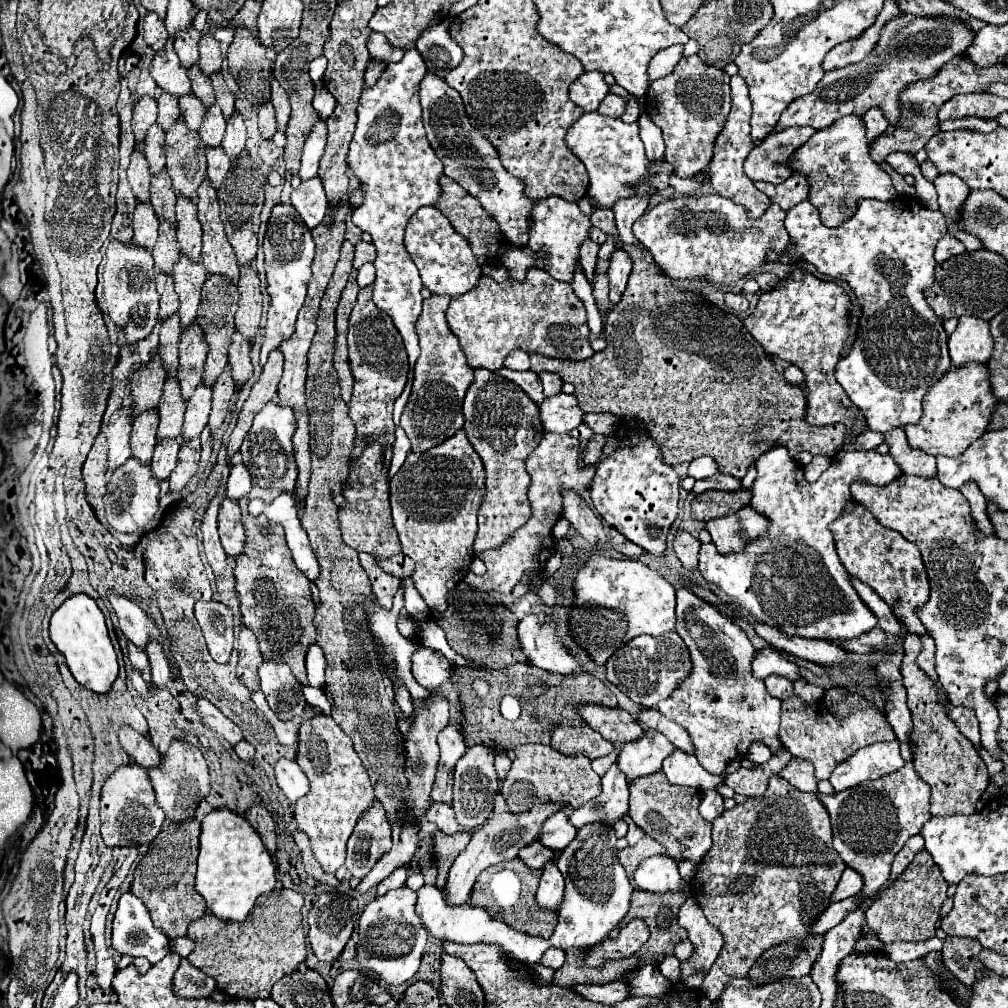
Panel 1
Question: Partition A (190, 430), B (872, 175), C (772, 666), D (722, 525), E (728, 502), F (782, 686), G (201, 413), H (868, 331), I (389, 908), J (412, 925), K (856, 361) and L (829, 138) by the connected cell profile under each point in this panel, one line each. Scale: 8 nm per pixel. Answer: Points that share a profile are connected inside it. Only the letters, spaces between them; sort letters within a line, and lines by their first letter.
A G
B L
C
D
E
F
H K
I J

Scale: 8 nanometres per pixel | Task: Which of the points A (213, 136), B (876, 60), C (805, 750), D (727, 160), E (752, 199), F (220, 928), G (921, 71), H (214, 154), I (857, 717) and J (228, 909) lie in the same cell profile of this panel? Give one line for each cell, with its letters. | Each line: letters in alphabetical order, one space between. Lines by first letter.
A
B G
C I
D E
F
H
J

